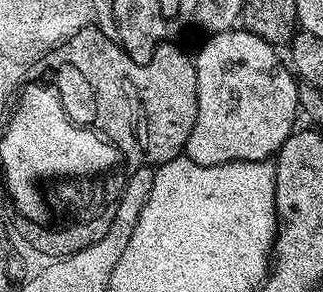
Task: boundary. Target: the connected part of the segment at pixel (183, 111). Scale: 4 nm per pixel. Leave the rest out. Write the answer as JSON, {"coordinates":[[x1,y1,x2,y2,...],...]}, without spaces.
{"coordinates":[[101,28,83,30,83,58,72,61,88,75,97,109,96,129,114,142,118,155,134,167,156,168,182,157,197,115,196,61,172,41,154,46,148,58,133,61,116,41,108,42,104,33]]}

